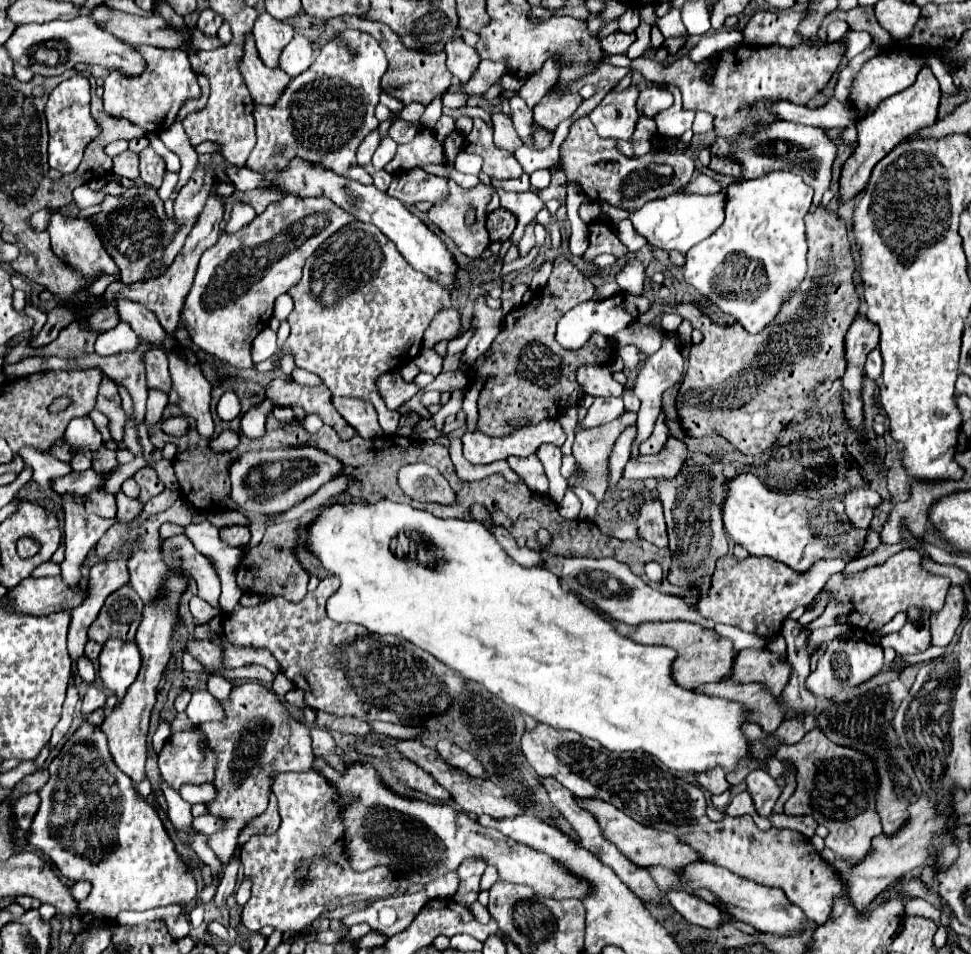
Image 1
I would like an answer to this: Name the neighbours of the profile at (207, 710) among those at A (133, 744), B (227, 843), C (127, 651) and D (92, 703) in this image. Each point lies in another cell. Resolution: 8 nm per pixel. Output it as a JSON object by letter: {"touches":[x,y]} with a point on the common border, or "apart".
{"A":"apart","B":{"touches":[216,721]},"C":"apart","D":"apart"}

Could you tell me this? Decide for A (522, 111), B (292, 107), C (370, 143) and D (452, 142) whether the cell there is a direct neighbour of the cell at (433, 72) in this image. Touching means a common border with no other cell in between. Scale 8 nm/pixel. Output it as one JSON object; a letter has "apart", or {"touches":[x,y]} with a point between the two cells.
{"A":"apart","B":{"touches":[386,59]},"C":"apart","D":"apart"}

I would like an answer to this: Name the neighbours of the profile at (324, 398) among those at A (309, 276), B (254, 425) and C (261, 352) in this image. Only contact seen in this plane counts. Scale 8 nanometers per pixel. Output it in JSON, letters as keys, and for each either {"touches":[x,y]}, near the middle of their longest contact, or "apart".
{"A":{"touches":[328,389]},"B":{"touches":[269,401]},"C":"apart"}

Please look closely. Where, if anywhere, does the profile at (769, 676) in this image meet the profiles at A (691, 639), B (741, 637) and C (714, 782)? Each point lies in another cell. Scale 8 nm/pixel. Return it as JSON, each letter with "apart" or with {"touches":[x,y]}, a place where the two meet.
{"A":{"touches":[731,667]},"B":{"touches":[750,648]},"C":"apart"}

